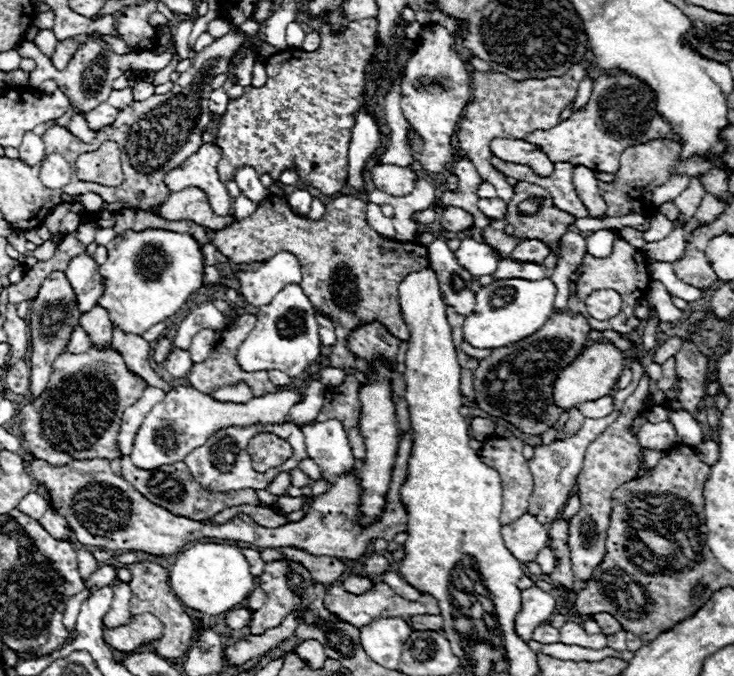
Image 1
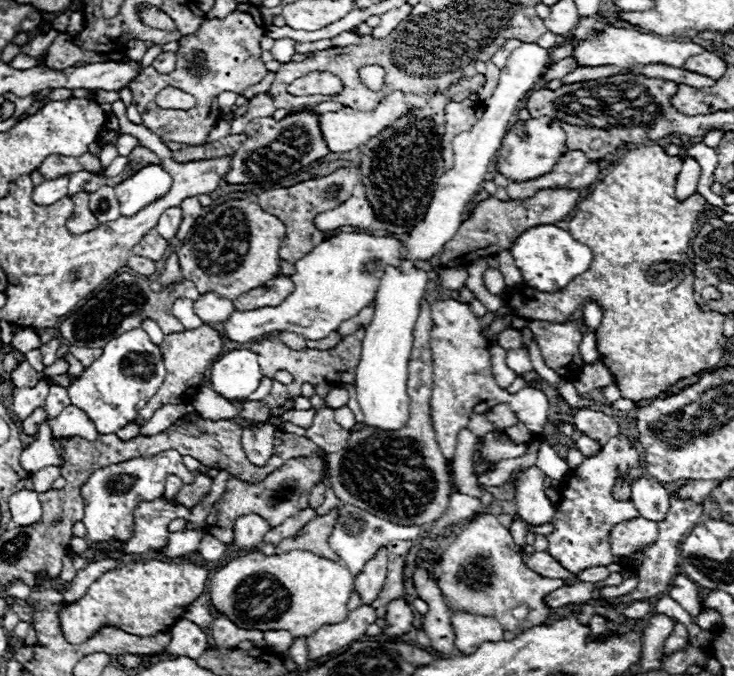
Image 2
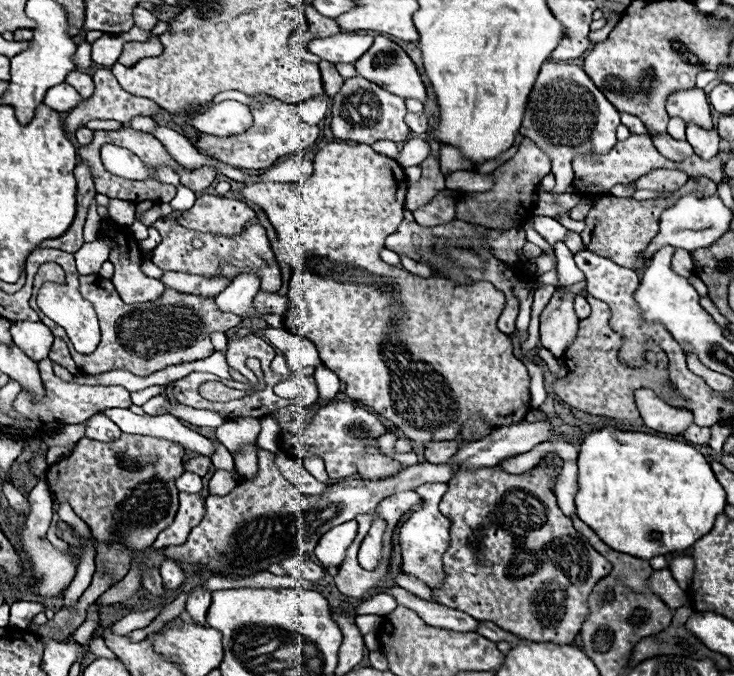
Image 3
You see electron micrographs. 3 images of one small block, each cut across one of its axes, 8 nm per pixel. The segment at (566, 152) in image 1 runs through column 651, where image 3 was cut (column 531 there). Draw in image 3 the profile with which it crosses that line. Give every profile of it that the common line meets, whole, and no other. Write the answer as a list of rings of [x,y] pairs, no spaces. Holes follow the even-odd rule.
[[[544,62],[536,84],[530,92],[520,134],[530,138],[542,152],[552,158],[555,196],[562,194],[574,180],[572,160],[586,154],[608,154],[616,144],[616,128],[620,126],[620,112],[594,86],[582,66]]]

